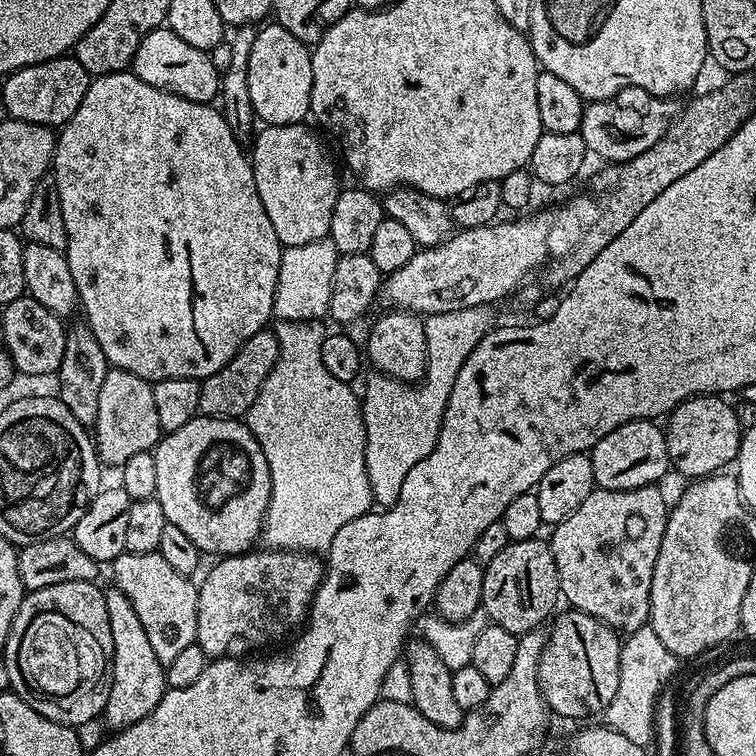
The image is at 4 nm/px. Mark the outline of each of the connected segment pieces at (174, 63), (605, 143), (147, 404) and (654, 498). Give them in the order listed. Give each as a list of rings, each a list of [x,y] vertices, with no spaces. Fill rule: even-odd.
[[[166,26],[156,28],[146,34],[146,38],[142,38],[142,46],[138,46],[134,54],[130,71],[142,78],[142,82],[190,102],[212,104],[220,95],[222,73],[214,66],[211,55],[190,46],[190,42],[182,42],[182,38],[178,38],[178,34],[174,34]]]
[[[658,96],[645,99],[640,112],[632,104],[616,104],[615,99],[594,100],[585,107],[580,123],[580,137],[586,142],[593,157],[601,156],[604,162],[623,162],[633,160],[642,150],[650,150],[662,134],[668,132],[669,126],[680,115],[681,101],[676,98]]]
[[[109,367],[98,395],[98,412],[94,423],[94,443],[101,465],[121,466],[134,454],[152,452],[162,433],[154,407],[152,384],[121,368]]]
[[[656,486],[625,492],[593,490],[570,518],[551,529],[561,597],[569,600],[575,611],[598,618],[620,634],[649,623],[651,579],[670,511],[669,501],[664,501],[660,490]]]

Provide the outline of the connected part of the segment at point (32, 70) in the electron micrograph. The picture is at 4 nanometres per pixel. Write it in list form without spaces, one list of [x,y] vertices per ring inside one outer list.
[[[65,54],[57,60],[47,60],[41,64],[27,64],[16,72],[3,77],[4,108],[9,117],[27,124],[62,126],[78,110],[90,83],[88,71],[75,58]]]

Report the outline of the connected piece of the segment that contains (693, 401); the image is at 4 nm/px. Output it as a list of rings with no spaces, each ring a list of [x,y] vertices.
[[[720,394],[692,396],[688,400],[683,400],[667,417],[666,446],[668,447],[668,459],[675,471],[677,468],[682,475],[692,476],[688,478],[703,478],[727,469],[735,461],[740,449],[742,429],[736,417],[735,407],[731,403],[728,405],[724,400],[727,399]]]

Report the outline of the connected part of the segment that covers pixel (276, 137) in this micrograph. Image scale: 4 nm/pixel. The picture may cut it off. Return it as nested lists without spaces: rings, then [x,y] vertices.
[[[301,122],[261,127],[250,145],[258,198],[262,198],[262,206],[266,206],[274,234],[278,234],[284,248],[306,246],[306,242],[325,239],[334,214],[334,202],[342,190],[331,154],[306,125]]]

